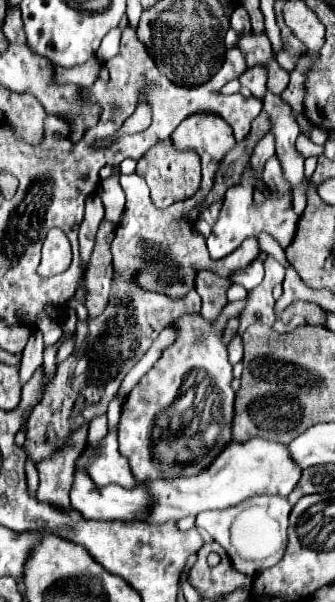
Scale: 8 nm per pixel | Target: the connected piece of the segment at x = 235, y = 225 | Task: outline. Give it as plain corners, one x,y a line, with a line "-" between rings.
250,169
244,173
242,181
238,185
232,185
226,195
224,195
224,205
222,205
222,211
220,211
220,217
210,233
210,237
206,239
208,243
208,251
210,251
210,257
212,259
222,259
226,257
228,253
236,251
242,241
246,237
258,237
262,231
270,233
284,249
292,243
294,239
294,233
296,233
296,223
298,223
298,215
292,211
292,195
286,195
282,199
272,199
268,193
266,193
266,201
262,207
256,207
254,205
254,199
252,199
252,191
256,187
256,173

